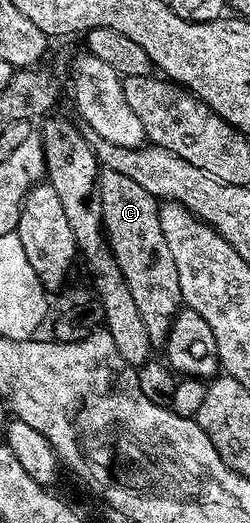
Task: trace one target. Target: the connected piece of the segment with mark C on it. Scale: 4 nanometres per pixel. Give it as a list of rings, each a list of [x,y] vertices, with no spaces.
[[[105,169],[100,171],[100,195],[108,247],[122,270],[130,296],[134,296],[134,304],[138,304],[138,312],[142,312],[142,324],[150,332],[153,347],[163,347],[172,318],[182,309],[182,299],[174,255],[166,245],[166,236],[162,236],[158,199],[146,192],[142,184],[134,184],[130,176]]]

